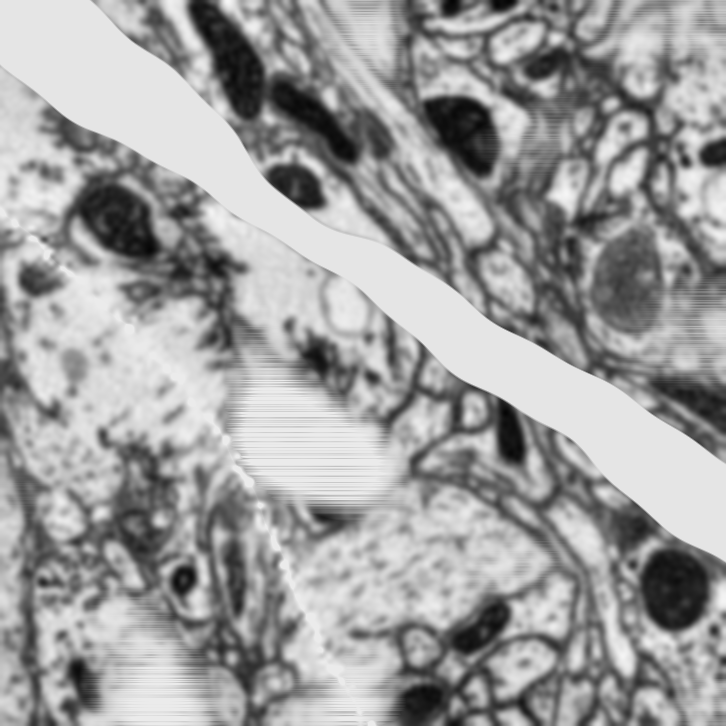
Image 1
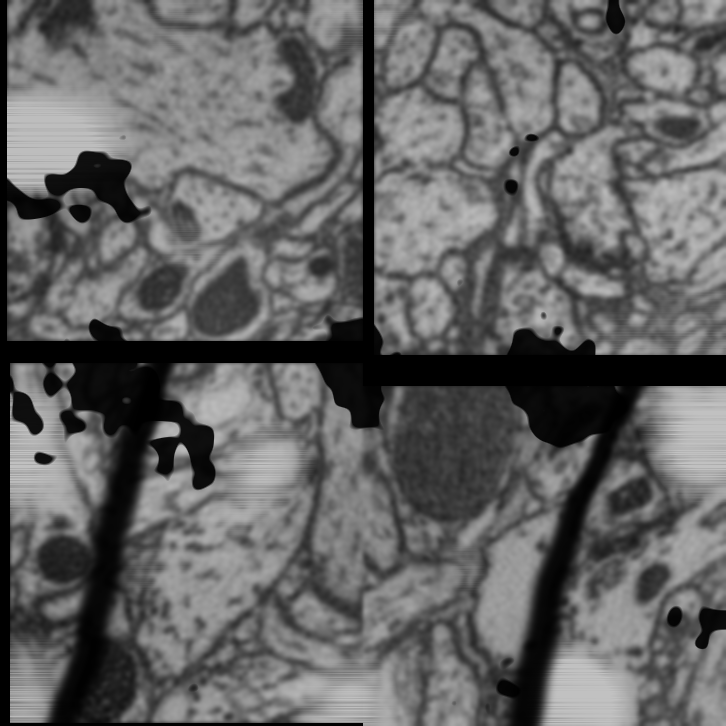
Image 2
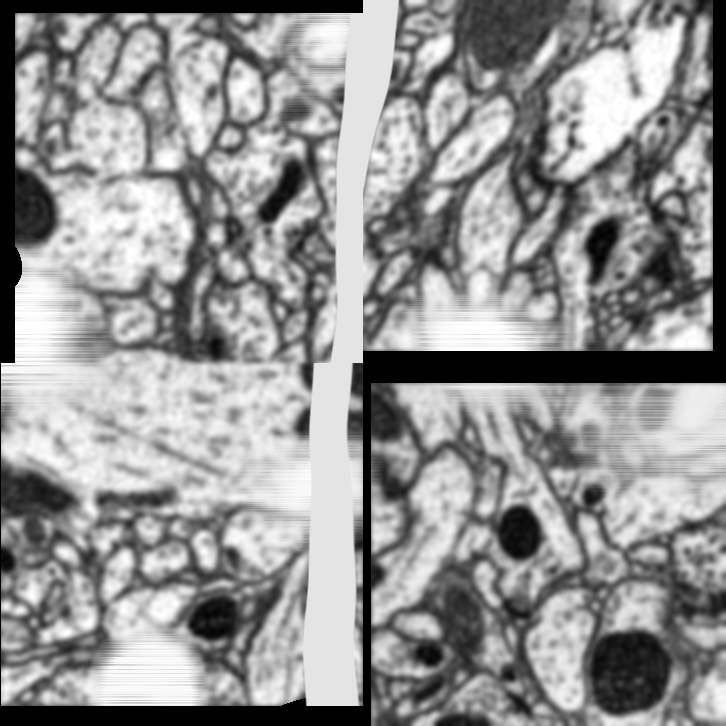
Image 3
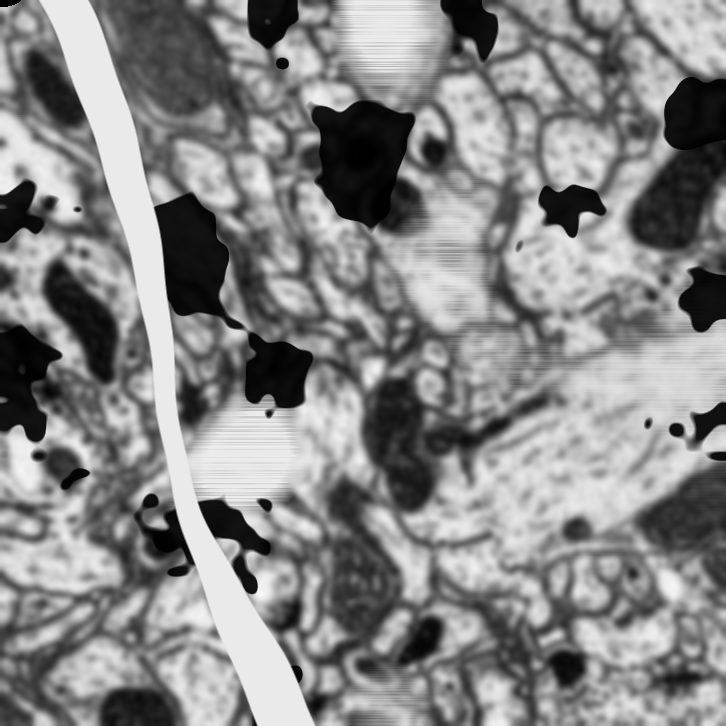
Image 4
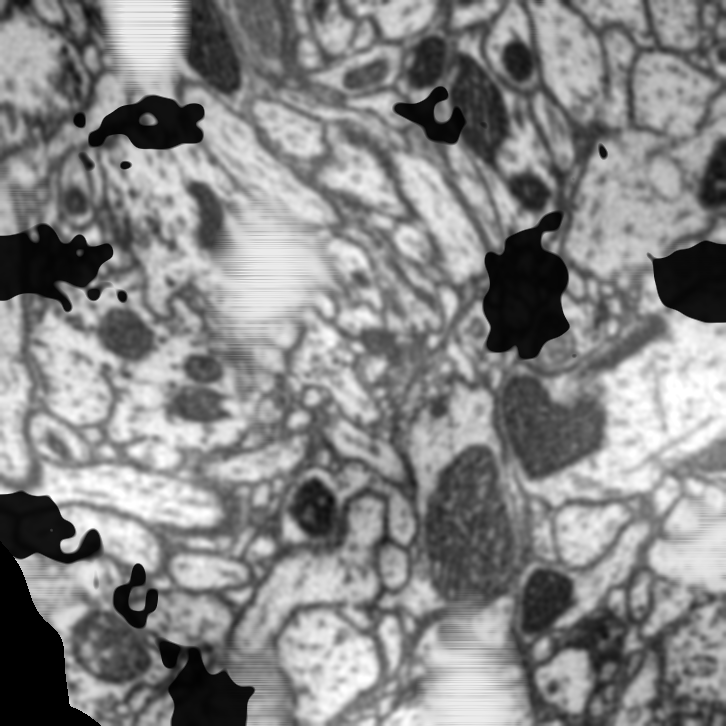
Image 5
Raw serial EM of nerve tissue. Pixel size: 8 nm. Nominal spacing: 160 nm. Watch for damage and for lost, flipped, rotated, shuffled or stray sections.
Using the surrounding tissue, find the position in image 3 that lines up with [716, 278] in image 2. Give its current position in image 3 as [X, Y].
[387, 217]

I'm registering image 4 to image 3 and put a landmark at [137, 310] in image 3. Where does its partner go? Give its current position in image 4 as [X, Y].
[588, 319]

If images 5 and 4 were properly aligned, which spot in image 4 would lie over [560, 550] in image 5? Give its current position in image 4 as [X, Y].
[441, 576]

